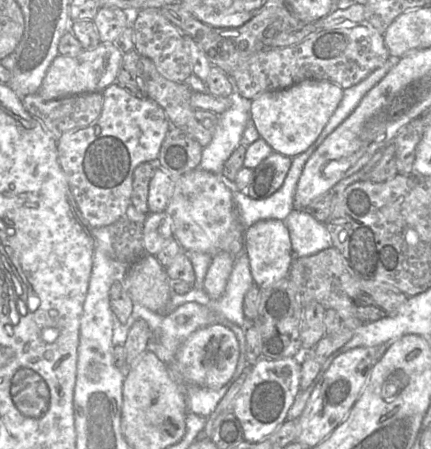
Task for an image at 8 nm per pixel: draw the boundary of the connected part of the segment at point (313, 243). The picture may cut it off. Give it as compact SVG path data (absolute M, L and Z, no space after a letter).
M293 209L283 221L288 228L294 257L306 257L333 246L326 225L305 210Z

